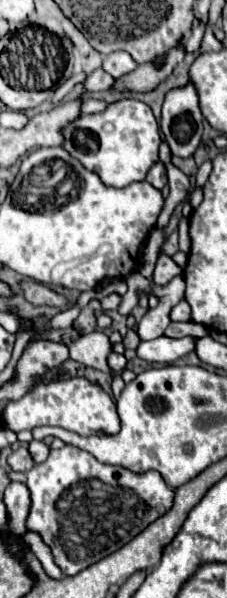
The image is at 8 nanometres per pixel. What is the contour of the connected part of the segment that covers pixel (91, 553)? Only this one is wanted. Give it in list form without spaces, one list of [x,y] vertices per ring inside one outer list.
[[[74,445],[50,451],[50,457],[46,461],[34,465],[34,469],[28,471],[26,485],[30,487],[32,493],[32,509],[26,525],[30,531],[38,531],[44,537],[44,541],[50,545],[54,553],[56,565],[62,569],[64,575],[76,575],[82,569],[94,565],[96,561],[124,547],[148,525],[152,525],[152,521],[168,513],[174,501],[174,489],[154,469],[148,473],[132,473],[130,469],[124,467],[104,465],[98,463],[90,453]]]

